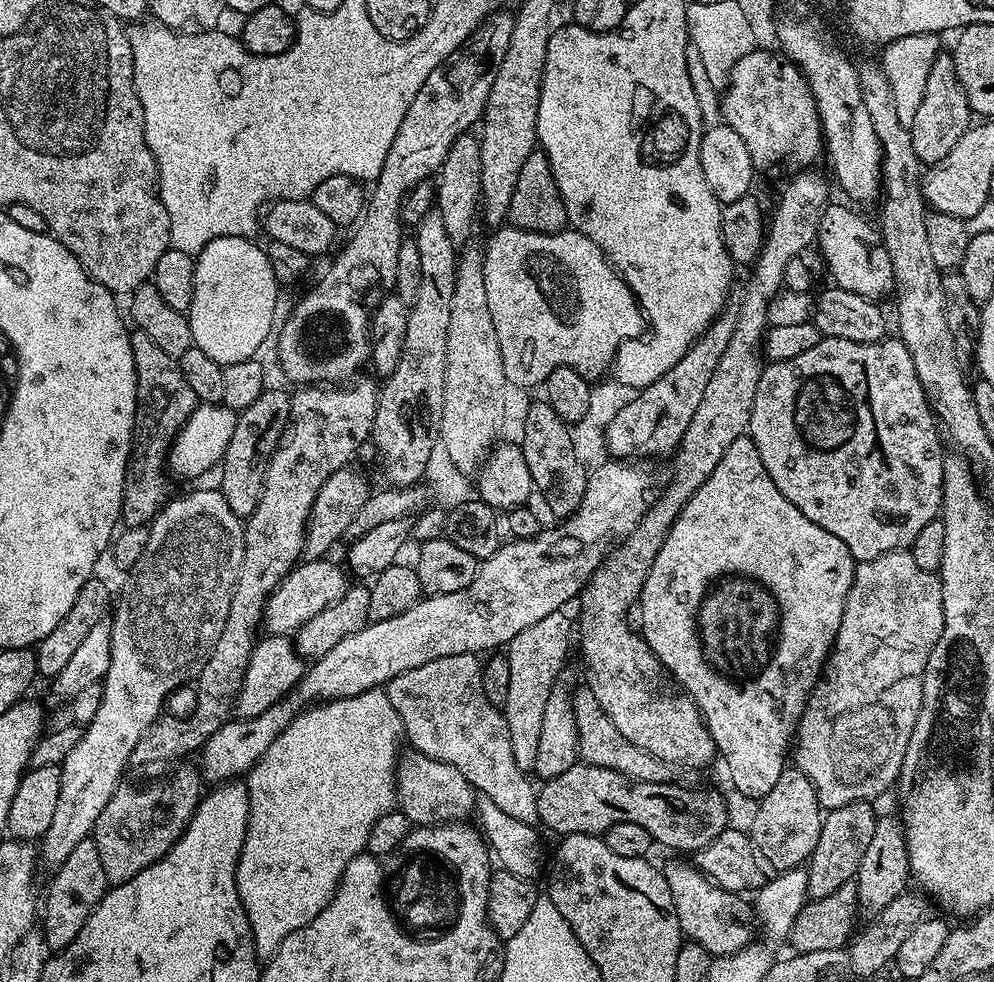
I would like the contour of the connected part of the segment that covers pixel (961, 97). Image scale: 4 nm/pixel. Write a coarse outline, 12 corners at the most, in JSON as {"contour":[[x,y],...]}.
{"contour":[[951,51],[930,66],[911,126],[921,165],[974,123]]}

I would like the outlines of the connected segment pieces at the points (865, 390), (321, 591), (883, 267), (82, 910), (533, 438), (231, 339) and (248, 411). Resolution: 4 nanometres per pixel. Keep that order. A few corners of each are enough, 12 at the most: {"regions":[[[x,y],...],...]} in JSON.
{"regions":[[[898,338],[773,360],[747,435],[852,559],[944,506]],[[325,558],[301,562],[264,603],[262,628],[288,636],[350,586]],[[829,203],[820,256],[831,283],[876,300],[894,288],[877,225]],[[95,839],[51,873],[42,931],[57,953],[110,887]],[[537,398],[519,441],[556,518],[584,500],[588,472],[569,425]],[[246,236],[195,257],[192,342],[253,359],[277,323],[278,281]],[[268,386],[237,415],[219,487],[246,518],[258,506],[268,459],[291,405]]]}

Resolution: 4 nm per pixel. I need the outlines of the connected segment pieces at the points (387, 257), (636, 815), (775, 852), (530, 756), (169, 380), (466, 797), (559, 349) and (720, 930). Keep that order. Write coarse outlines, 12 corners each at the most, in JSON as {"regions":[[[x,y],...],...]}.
{"regions":[[[492,12],[414,94],[328,273],[278,328],[296,386],[369,363],[400,207],[479,125],[516,17]],[[578,762],[536,793],[561,837],[634,822],[695,854],[729,827],[716,792]],[[786,770],[750,835],[776,870],[801,867],[820,833],[815,786]],[[563,611],[506,646],[502,706],[514,762],[531,773],[542,714],[574,624]],[[131,337],[136,421],[122,520],[170,499],[166,453],[198,401],[177,357]],[[415,750],[396,765],[413,826],[467,821],[476,795],[446,762]],[[497,227],[486,302],[509,385],[596,382],[645,331],[581,232]],[[691,863],[663,865],[681,933],[713,958],[753,943],[754,908]]]}

